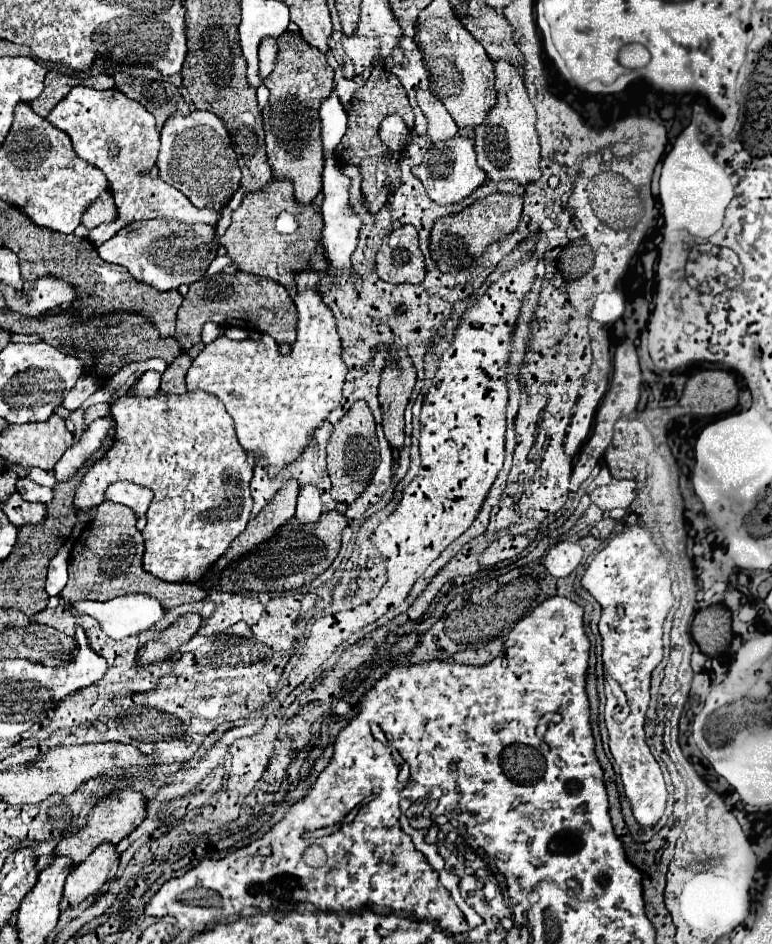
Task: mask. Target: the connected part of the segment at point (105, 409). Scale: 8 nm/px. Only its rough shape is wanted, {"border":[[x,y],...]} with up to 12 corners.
{"border":[[107,403],[93,405],[85,413],[85,425],[109,413]]}

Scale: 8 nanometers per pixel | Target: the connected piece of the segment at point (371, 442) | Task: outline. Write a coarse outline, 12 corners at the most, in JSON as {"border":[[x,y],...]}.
{"border":[[357,401],[327,443],[331,497],[351,505],[379,465],[373,413]]}

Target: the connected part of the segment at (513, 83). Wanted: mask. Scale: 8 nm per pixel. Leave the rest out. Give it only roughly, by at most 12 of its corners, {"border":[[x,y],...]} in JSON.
{"border":[[495,61],[497,105],[475,129],[489,181],[541,177],[537,113],[517,69]]}

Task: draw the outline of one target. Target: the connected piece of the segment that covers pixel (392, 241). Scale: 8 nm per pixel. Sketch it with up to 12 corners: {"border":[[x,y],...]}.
{"border":[[413,225],[385,237],[377,273],[387,283],[423,283]]}

